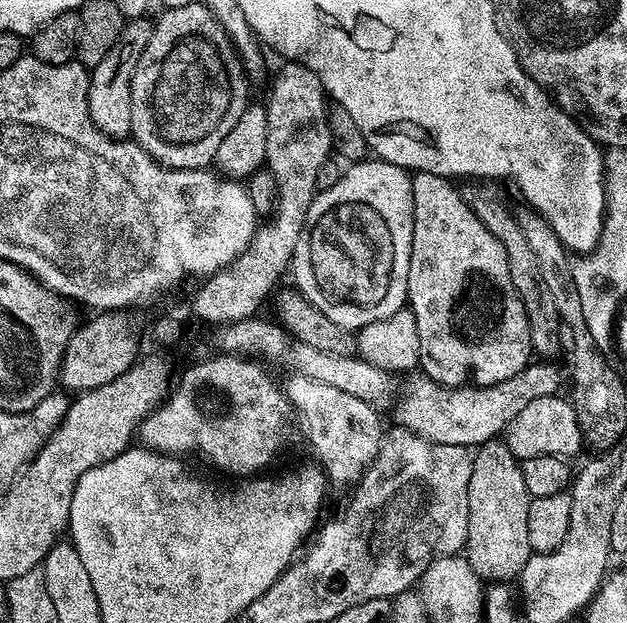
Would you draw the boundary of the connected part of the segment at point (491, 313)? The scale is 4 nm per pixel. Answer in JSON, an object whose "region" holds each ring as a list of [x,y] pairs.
{"region":[[[419,171],[412,176],[412,180],[413,252],[409,258],[409,262],[411,264],[411,288],[413,287],[413,292],[411,290],[408,292],[407,299],[411,304],[413,316],[417,321],[417,332],[419,333],[422,353],[419,360],[420,366],[423,368],[424,374],[428,375],[436,383],[442,383],[445,387],[459,387],[469,384],[476,385],[477,387],[495,387],[506,383],[509,379],[520,374],[523,368],[529,366],[531,356],[534,354],[527,304],[516,290],[510,289],[510,291],[505,291],[508,287],[511,287],[507,253],[500,241],[483,225],[483,221],[479,217],[475,217],[475,213],[469,208],[467,201],[461,196],[460,190],[456,186],[453,188],[449,184],[452,182],[446,176]]]}

